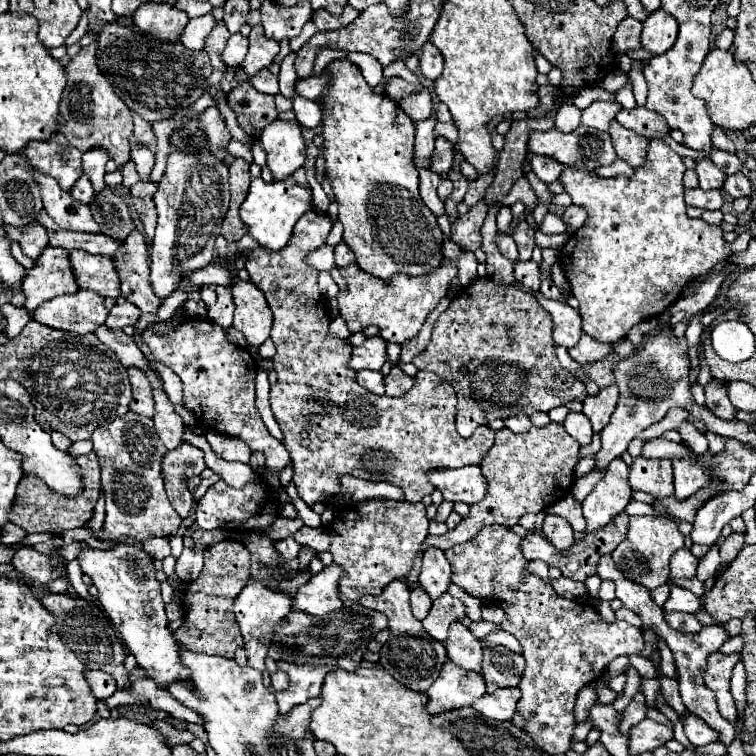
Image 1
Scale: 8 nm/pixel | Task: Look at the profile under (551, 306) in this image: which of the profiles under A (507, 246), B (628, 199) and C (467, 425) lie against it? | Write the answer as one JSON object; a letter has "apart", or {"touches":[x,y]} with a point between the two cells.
{"A":"apart","B":{"touches":[581,321]},"C":{"touches":[548,315]}}

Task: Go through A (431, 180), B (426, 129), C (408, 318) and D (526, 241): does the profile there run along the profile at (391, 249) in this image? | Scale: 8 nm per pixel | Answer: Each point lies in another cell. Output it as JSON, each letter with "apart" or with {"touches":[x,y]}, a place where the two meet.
{"A":{"touches":[421,196]},"B":{"touches":[412,149]},"C":{"touches":[395,274]},"D":"apart"}

